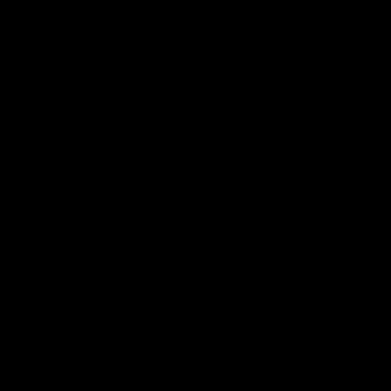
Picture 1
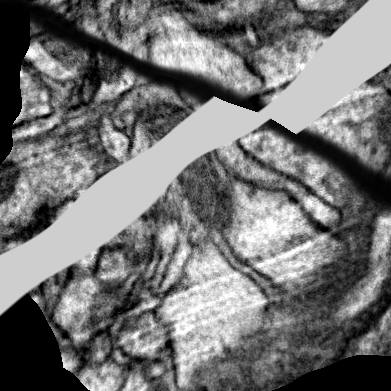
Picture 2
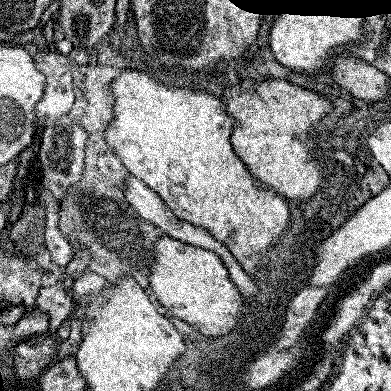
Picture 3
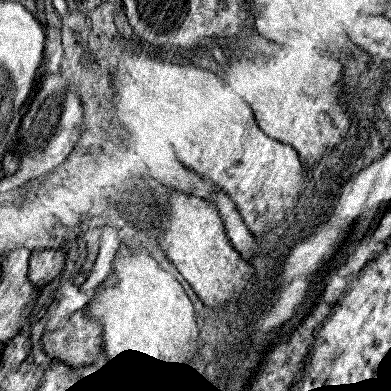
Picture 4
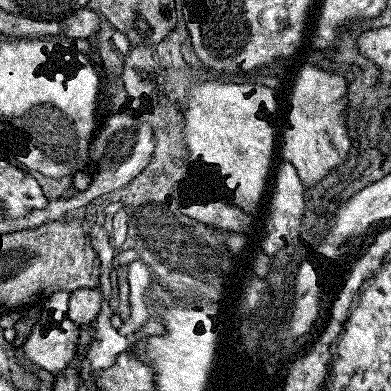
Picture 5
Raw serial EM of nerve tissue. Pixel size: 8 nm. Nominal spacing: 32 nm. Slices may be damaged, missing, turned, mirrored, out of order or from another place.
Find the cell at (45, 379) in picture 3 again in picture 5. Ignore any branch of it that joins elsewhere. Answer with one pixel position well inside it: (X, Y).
(129, 384)

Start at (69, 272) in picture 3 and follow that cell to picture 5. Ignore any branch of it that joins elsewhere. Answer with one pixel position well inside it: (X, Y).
(120, 217)

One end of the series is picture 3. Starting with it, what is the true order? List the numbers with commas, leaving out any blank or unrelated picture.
3, 2, 4, 5

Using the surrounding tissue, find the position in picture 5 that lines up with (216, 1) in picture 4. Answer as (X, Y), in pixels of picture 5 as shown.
(276, 21)

